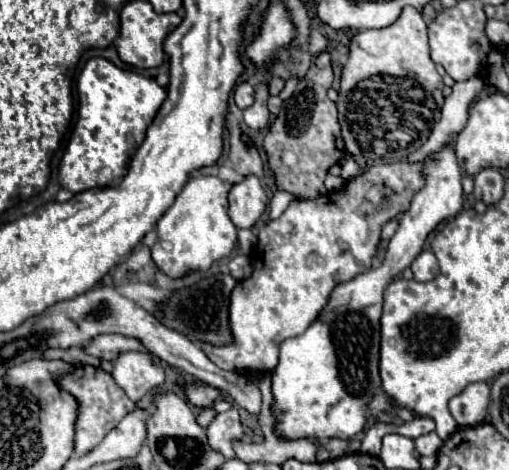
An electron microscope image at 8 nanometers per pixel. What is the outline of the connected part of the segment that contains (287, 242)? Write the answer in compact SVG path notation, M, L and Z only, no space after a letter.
M405 162L383 163L373 165L363 171L361 176L346 182L345 188L324 194L315 200L293 200L289 208L277 218L269 220L261 232L257 248L253 250L253 274L239 282L231 294L229 320L233 332L233 344L213 346L201 344L203 352L223 370L233 372L273 372L279 360L279 346L283 340L299 336L309 328L309 324L319 316L321 308L327 304L329 294L337 284L349 282L355 274L367 270L377 253L383 224L409 208L413 194L423 186L421 164Z

